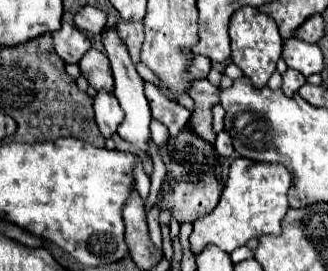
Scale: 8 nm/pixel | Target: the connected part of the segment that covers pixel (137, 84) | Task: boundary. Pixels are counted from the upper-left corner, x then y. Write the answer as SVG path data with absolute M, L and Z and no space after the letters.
M110 28L108 32L102 34L102 42L104 42L104 48L106 48L106 56L112 64L112 72L114 72L114 94L124 110L124 120L122 124L118 126L118 134L120 138L124 138L126 142L138 146L142 152L148 154L148 142L150 142L150 106L148 106L148 100L144 96L144 84L142 84L142 78L138 76L130 56L128 56L128 50L124 48L124 42L116 36L116 28Z

